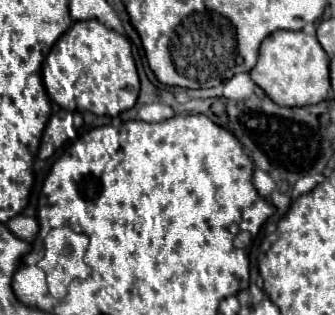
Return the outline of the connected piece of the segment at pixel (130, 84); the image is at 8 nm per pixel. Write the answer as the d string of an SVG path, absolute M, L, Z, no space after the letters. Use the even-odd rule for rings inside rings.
M97 19L77 21L57 39L43 63L43 81L49 97L67 111L91 111L115 117L131 109L139 95L131 43L125 35L105 27Z

